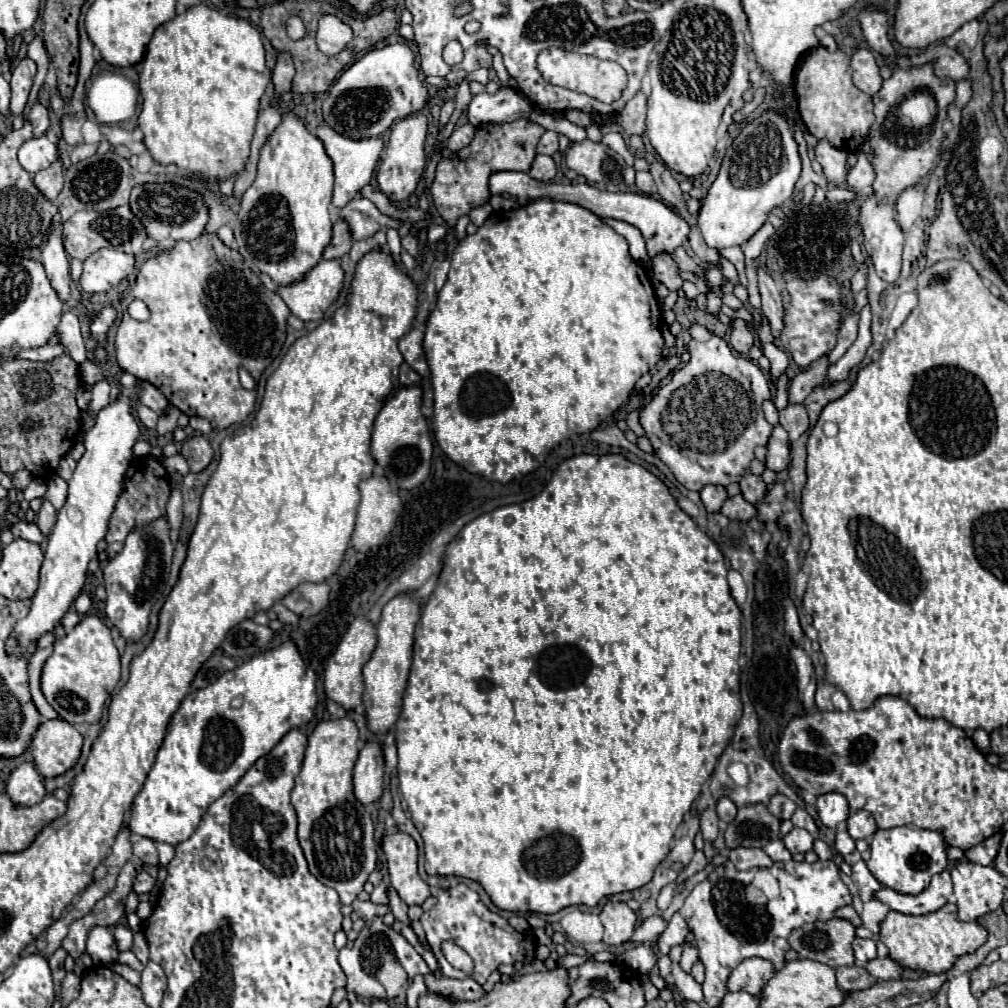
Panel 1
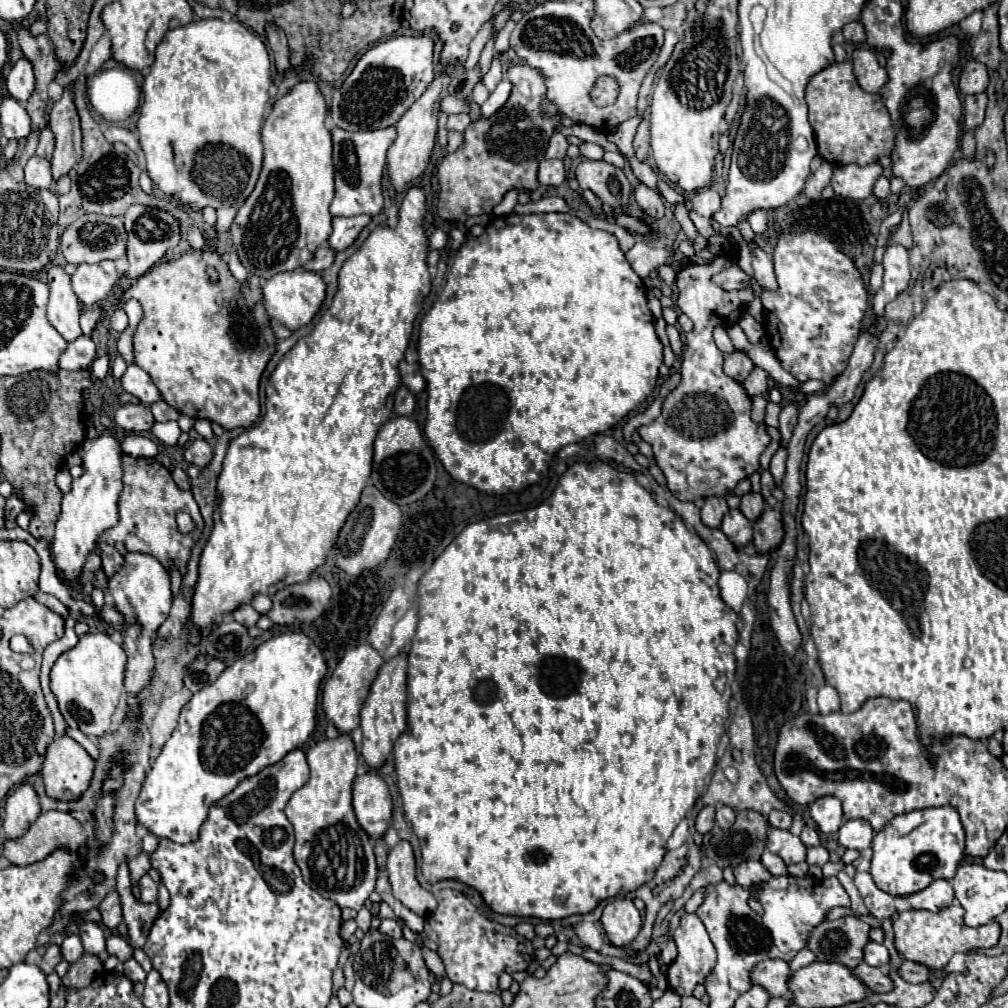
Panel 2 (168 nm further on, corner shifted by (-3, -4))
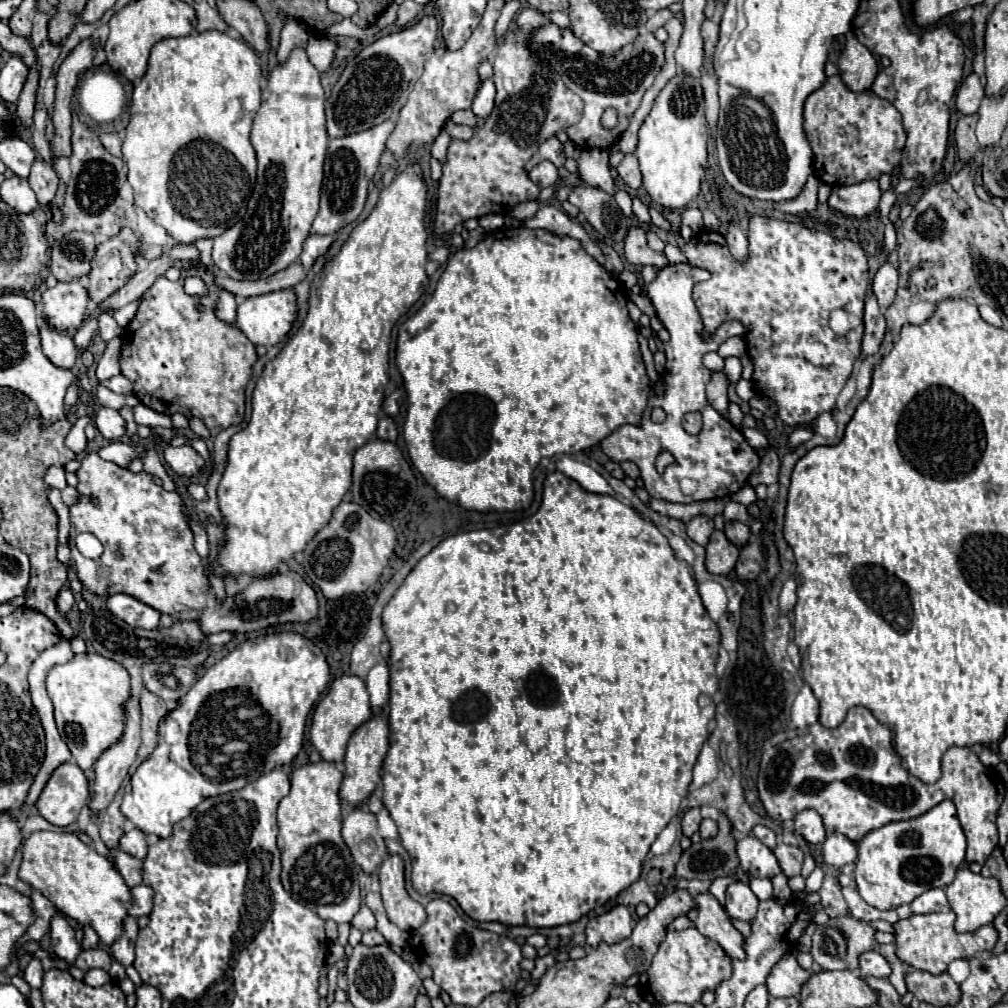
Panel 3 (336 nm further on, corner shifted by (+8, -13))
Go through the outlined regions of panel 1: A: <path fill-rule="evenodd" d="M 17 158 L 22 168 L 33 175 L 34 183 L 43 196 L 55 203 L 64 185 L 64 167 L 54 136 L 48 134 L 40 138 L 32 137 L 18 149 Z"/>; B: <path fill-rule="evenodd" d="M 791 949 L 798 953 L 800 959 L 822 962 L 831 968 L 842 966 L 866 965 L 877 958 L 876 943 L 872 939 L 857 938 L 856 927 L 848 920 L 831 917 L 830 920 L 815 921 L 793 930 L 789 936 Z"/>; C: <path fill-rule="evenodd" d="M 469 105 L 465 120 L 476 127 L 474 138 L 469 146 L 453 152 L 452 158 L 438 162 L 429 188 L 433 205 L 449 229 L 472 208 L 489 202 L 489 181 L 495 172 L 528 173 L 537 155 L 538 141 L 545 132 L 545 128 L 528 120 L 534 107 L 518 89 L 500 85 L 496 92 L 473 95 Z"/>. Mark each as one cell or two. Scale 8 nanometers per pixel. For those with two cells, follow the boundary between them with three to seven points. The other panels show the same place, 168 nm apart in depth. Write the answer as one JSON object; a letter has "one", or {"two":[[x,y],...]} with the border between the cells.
{"A":{"two":[[58,151],[56,158],[50,165],[43,167],[33,175]]},"B":{"two":[[857,938],[852,942],[852,951],[857,964]]},"C":{"two":[[527,119],[520,116],[517,119],[500,123],[488,122],[476,127]]}}

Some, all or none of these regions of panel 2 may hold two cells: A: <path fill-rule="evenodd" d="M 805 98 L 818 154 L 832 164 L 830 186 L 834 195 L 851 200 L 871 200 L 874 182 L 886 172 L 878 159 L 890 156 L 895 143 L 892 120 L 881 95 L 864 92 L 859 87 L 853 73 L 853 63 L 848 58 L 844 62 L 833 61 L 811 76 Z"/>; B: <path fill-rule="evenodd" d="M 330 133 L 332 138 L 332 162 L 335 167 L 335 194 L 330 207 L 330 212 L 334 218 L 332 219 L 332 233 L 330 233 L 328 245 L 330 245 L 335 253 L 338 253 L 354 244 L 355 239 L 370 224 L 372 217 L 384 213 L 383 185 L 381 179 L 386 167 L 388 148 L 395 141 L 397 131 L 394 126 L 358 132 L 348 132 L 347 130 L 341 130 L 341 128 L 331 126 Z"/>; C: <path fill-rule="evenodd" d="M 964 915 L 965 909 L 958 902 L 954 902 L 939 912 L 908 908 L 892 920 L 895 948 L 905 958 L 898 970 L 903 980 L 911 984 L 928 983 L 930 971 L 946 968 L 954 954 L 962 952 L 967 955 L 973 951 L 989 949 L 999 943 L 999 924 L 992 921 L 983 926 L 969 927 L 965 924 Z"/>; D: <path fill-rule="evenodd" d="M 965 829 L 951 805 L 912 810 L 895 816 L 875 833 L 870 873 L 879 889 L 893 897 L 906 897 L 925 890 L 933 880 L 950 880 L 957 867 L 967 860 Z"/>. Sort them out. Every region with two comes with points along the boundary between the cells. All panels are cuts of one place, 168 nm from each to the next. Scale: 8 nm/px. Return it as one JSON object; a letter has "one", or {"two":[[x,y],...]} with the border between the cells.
{"A":{"two":[[877,162],[873,161],[864,165],[853,162],[834,163],[832,165]]},"B":{"two":[[334,217],[336,215],[356,215],[361,212],[367,213],[371,217]]},"C":{"two":[[905,960],[910,959],[923,963],[930,970]]},"D":"one"}

